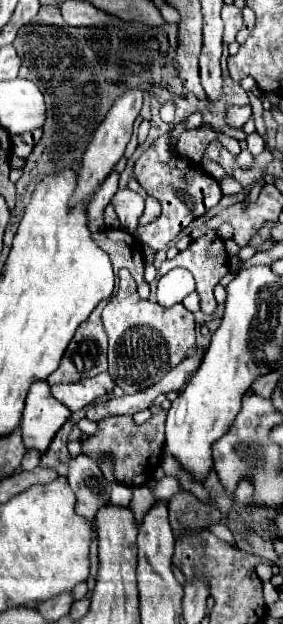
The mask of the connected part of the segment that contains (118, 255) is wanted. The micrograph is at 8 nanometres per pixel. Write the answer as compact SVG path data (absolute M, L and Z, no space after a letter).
M99 231L91 235L93 241L109 255L113 269L125 267L131 271L133 279L137 281L137 291L141 297L149 297L149 283L143 279L143 245L141 241L123 231Z

